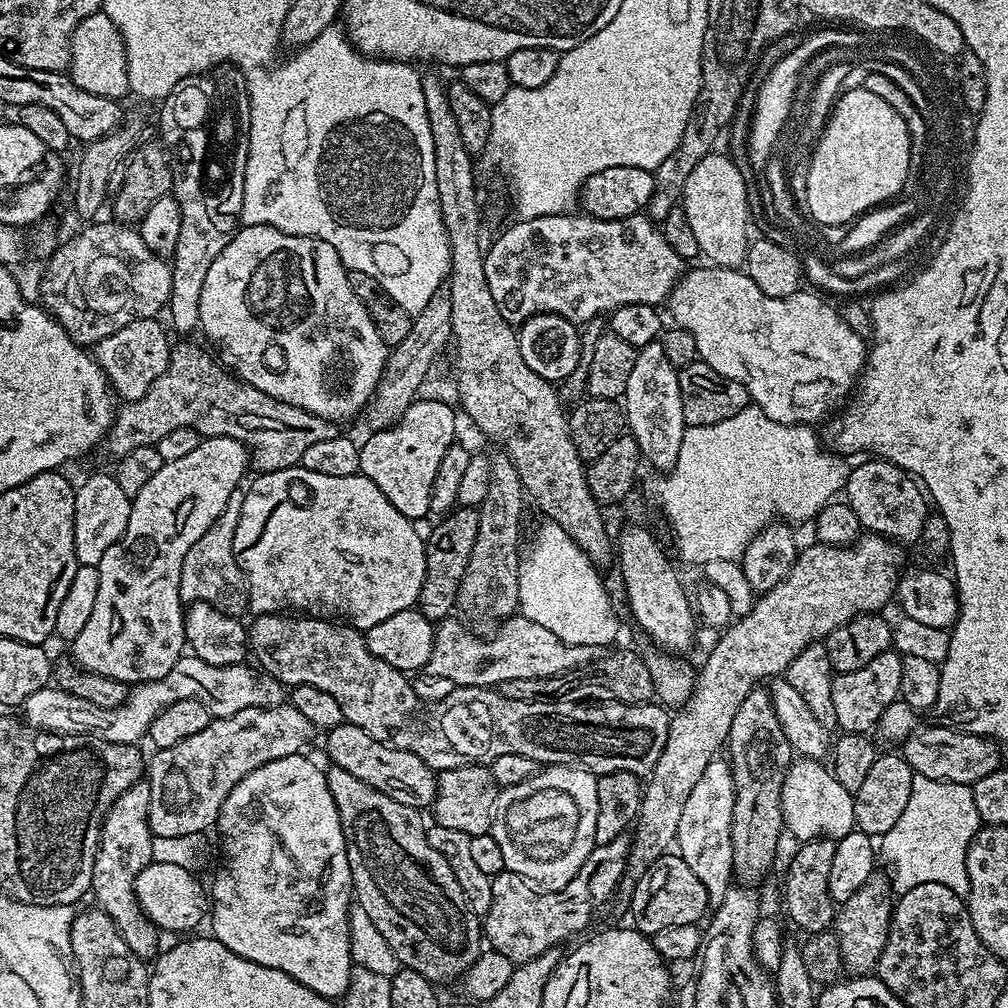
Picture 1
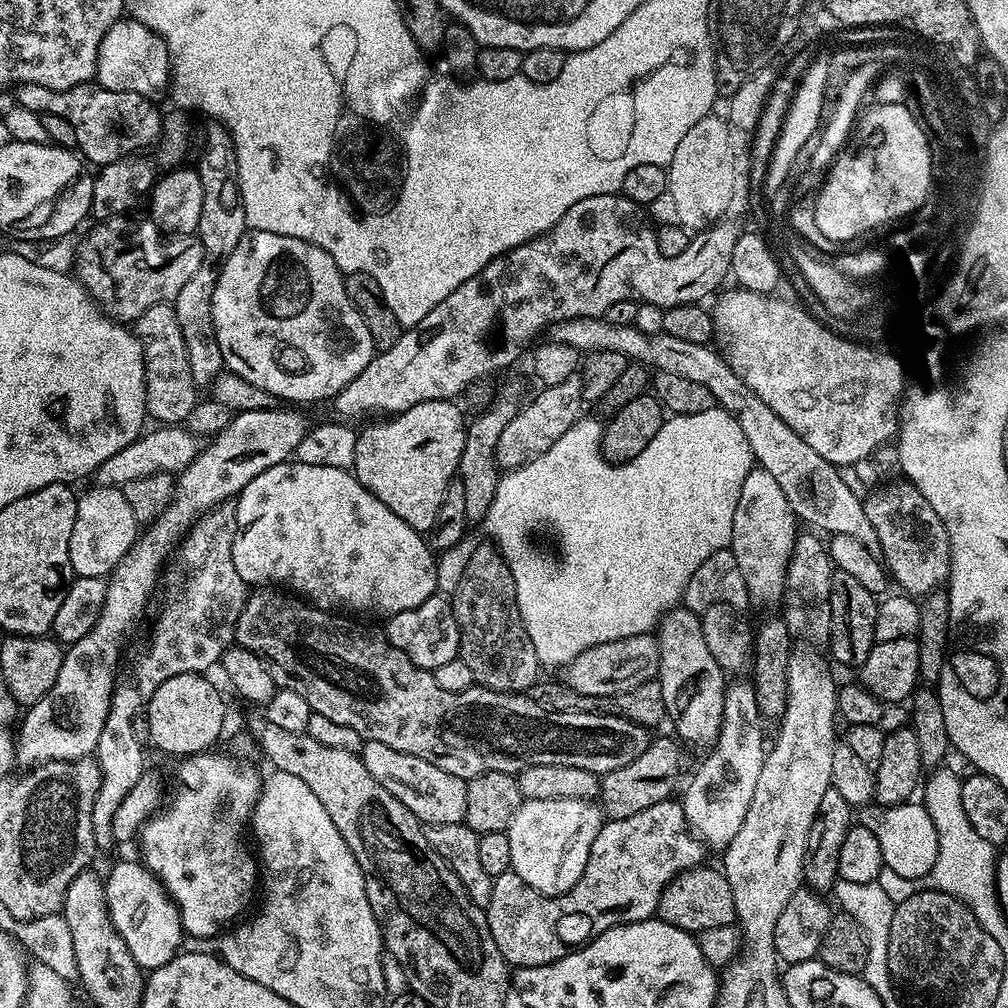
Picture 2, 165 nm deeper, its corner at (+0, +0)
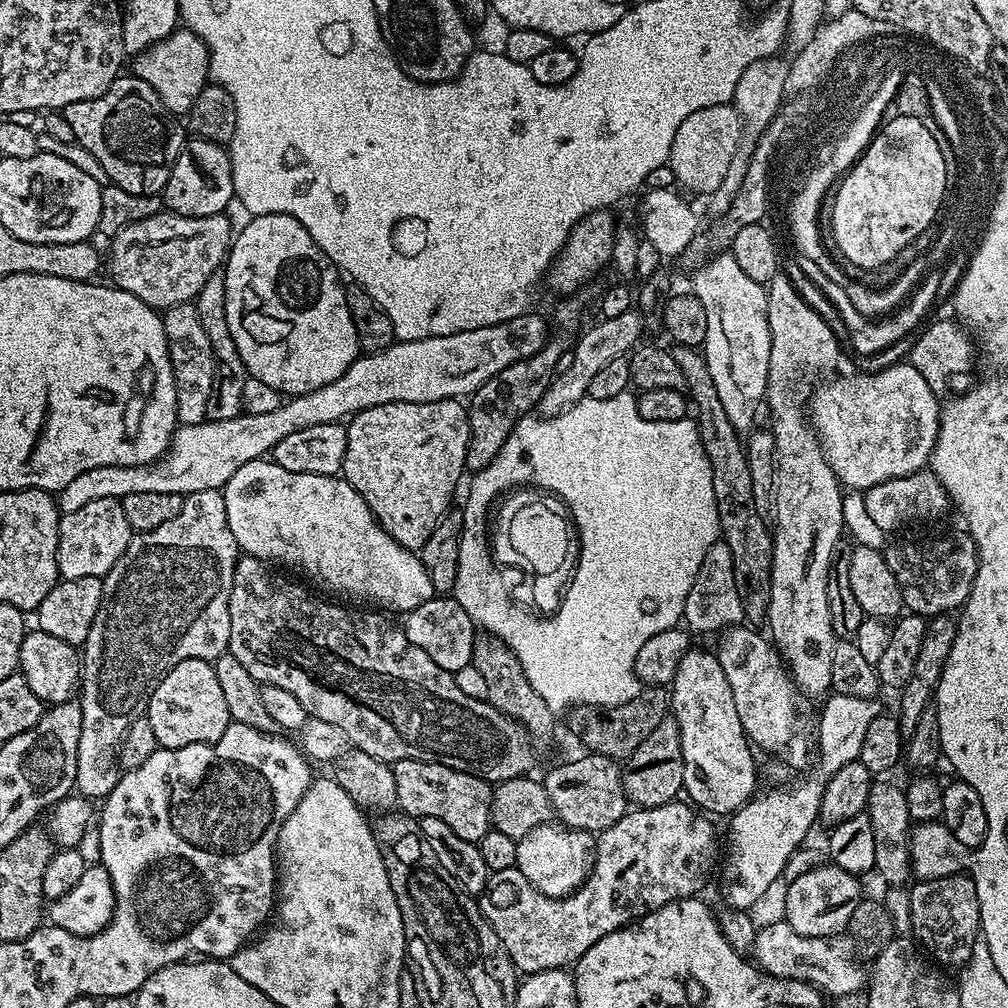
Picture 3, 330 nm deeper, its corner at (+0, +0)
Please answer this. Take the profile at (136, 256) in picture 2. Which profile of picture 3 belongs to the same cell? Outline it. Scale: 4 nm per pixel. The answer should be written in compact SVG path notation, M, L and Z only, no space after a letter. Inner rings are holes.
M161 210L150 218L142 218L142 222L126 226L117 236L111 237L112 249L106 252L106 272L108 268L109 274L112 275L111 283L142 298L142 302L157 310L195 301L206 278L210 278L210 274L225 263L228 249L234 239L234 227L232 228L226 217L227 215L221 214L206 218L190 218Z

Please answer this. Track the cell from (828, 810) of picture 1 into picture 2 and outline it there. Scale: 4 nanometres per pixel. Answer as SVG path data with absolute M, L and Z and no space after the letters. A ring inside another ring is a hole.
M911 800L887 806L863 805L855 811L854 820L878 839L886 868L916 880L924 878L932 868L938 852L937 832L923 803Z

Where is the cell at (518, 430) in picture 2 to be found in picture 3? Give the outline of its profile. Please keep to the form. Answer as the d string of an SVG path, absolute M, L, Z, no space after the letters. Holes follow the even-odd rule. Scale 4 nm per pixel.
M633 310L626 314L617 314L614 318L600 318L597 319L597 324L593 328L588 328L576 340L576 345L571 345L570 351L574 354L574 363L572 363L567 370L557 372L552 377L552 385L546 390L546 394L541 398L538 405L539 411L546 416L556 416L560 412L564 412L570 406L574 406L583 400L588 395L588 387L594 374L598 374L598 370L603 370L606 367L606 362L614 362L614 358L631 353L632 349L642 340L642 318L639 311Z

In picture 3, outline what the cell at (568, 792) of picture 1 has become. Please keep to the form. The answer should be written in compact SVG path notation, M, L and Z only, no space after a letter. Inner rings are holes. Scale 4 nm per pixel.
M549 822L530 830L516 841L516 866L543 896L570 896L592 872L596 857L596 836L559 822Z

